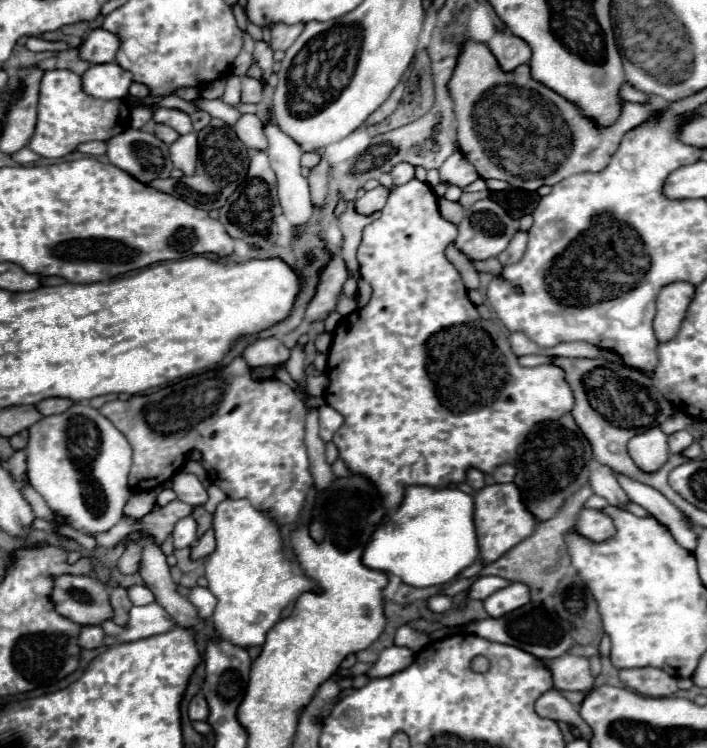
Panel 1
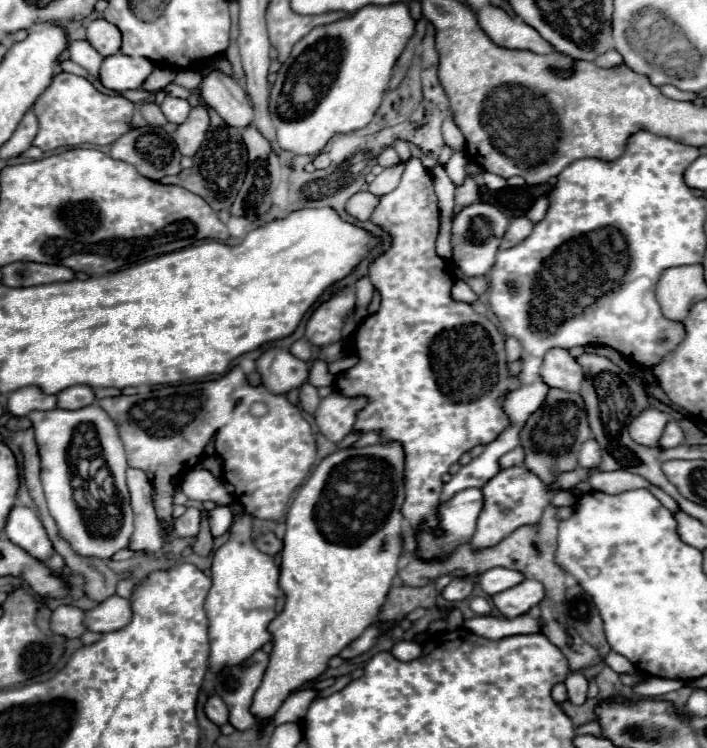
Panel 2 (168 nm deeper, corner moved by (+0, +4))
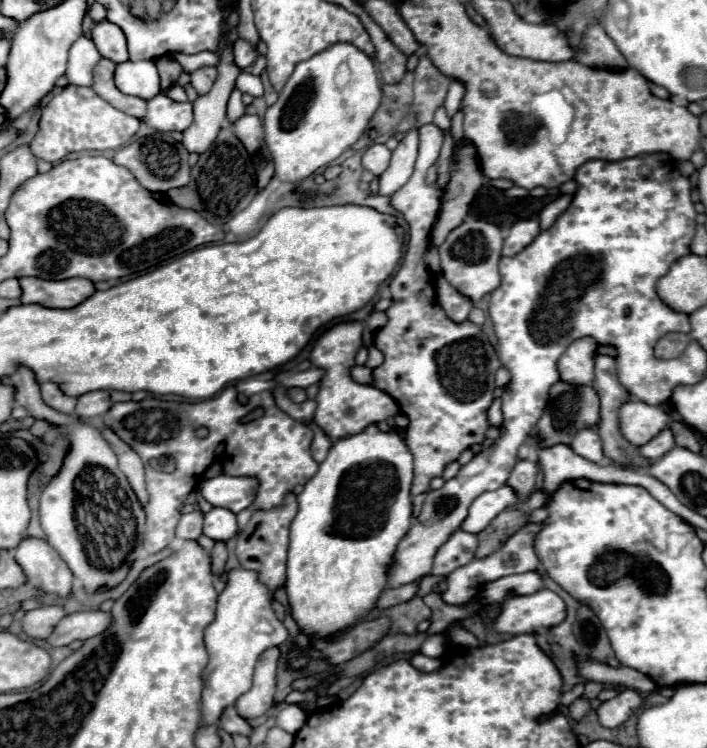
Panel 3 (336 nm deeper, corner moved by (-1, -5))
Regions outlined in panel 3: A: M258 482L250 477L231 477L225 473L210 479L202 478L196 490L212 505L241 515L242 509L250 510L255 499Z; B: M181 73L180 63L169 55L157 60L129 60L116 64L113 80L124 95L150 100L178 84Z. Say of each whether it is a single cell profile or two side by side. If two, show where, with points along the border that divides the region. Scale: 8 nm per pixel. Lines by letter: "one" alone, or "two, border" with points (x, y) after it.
A: one
B: two, border (155, 60), (158, 76), (161, 91)

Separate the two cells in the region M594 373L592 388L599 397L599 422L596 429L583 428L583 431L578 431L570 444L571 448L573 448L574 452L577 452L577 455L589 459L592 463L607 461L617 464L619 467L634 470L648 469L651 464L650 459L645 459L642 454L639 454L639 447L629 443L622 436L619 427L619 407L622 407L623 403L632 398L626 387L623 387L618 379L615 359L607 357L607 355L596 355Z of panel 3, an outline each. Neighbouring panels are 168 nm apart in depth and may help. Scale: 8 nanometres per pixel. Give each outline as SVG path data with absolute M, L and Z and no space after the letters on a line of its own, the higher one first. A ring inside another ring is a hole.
M596 355L594 359L594 373L592 388L599 397L599 422L596 430L602 441L605 461L617 464L619 467L634 470L648 469L651 464L650 459L645 459L642 454L639 454L639 447L629 443L622 436L619 427L619 407L622 407L623 403L632 398L626 387L623 387L618 379L615 359L607 357L607 355Z
M583 428L583 431L578 431L570 446L577 455L589 459L592 463L605 461L602 441L596 429Z

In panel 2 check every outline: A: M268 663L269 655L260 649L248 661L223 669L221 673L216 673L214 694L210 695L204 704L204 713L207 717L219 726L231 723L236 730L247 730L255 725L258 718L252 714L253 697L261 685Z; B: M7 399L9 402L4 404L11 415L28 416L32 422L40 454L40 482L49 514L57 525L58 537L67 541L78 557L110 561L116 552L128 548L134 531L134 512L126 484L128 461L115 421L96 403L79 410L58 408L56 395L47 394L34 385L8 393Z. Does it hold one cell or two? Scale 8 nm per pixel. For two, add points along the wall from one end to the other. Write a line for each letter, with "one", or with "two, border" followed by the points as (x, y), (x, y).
A: two, border (214, 694), (217, 694), (226, 705), (228, 709), (228, 722)
B: two, border (57, 407), (48, 410), (33, 409), (28, 415)

